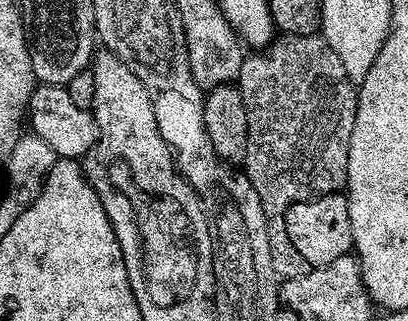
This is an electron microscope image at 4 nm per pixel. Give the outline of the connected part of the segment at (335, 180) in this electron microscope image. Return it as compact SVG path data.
M281 34L274 37L263 52L253 52L245 57L241 65L241 71L235 83L243 96L243 104L247 108L247 148L243 159L243 173L251 180L255 192L259 192L259 200L263 204L263 212L269 220L269 243L271 244L271 264L275 268L278 279L303 276L310 270L307 260L291 244L288 232L285 231L285 210L292 202L308 200L319 194L335 194L346 189L349 177L347 176L347 160L349 159L349 145L351 144L351 128L355 128L355 116L357 115L357 92L355 83L347 76L347 68L343 68L343 60L335 56L335 48L327 44L324 38L317 34Z

